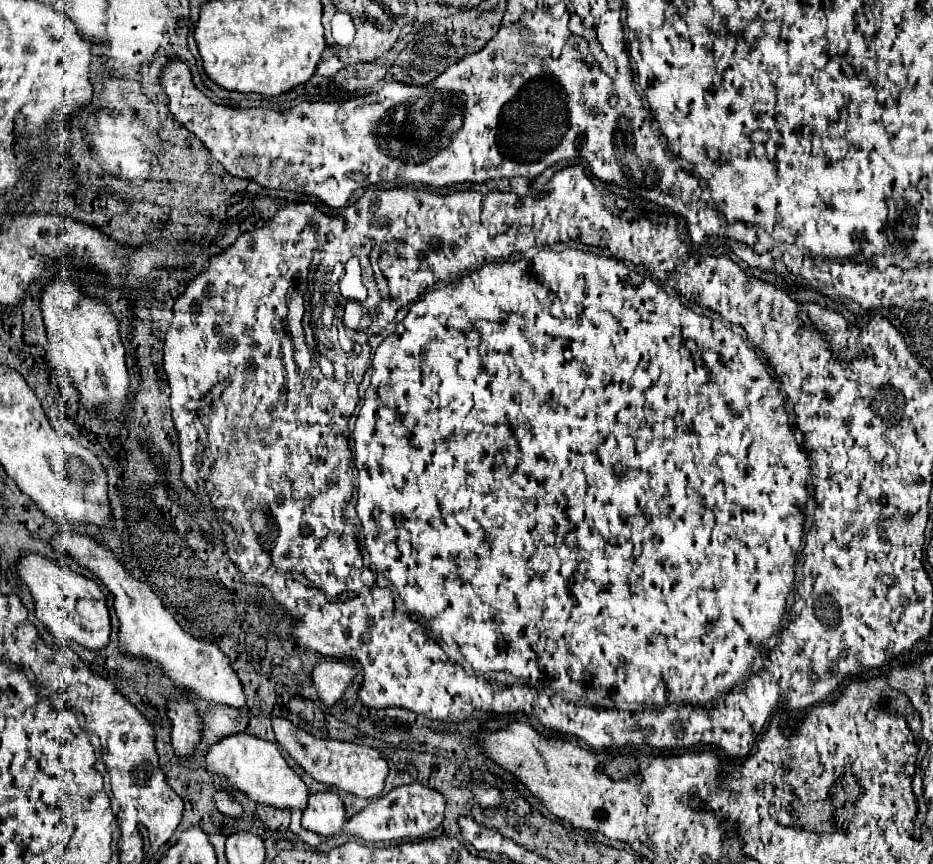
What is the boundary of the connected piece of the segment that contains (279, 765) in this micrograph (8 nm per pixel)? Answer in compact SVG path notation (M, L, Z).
M239 733L227 739L221 739L219 743L211 745L205 753L205 769L211 775L217 775L221 779L221 785L235 793L247 795L251 801L261 805L273 805L281 809L305 809L307 805L307 787L301 781L301 777L287 765L285 757L277 749L277 743L259 739L249 733Z

